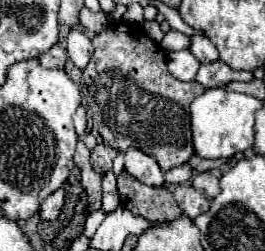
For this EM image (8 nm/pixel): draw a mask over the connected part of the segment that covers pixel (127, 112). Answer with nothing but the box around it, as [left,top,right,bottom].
[81,22,205,172]

